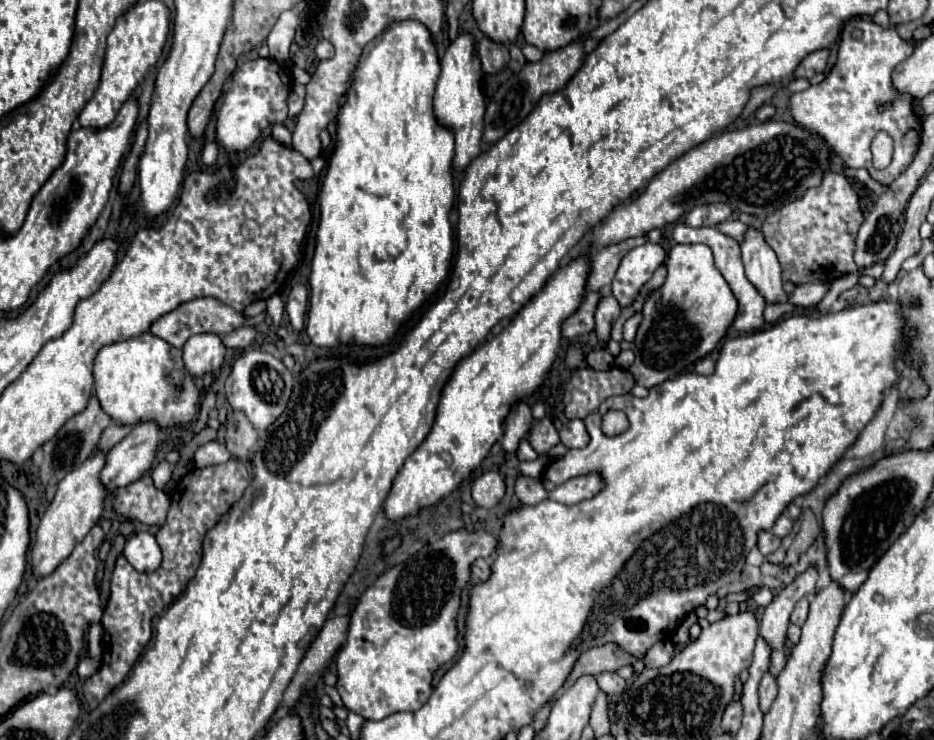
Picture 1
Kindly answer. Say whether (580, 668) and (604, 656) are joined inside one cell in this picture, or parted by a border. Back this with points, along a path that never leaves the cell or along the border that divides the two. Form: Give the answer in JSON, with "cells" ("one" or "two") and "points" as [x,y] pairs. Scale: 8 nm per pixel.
{"cells":"one","points":[[592,667]]}

